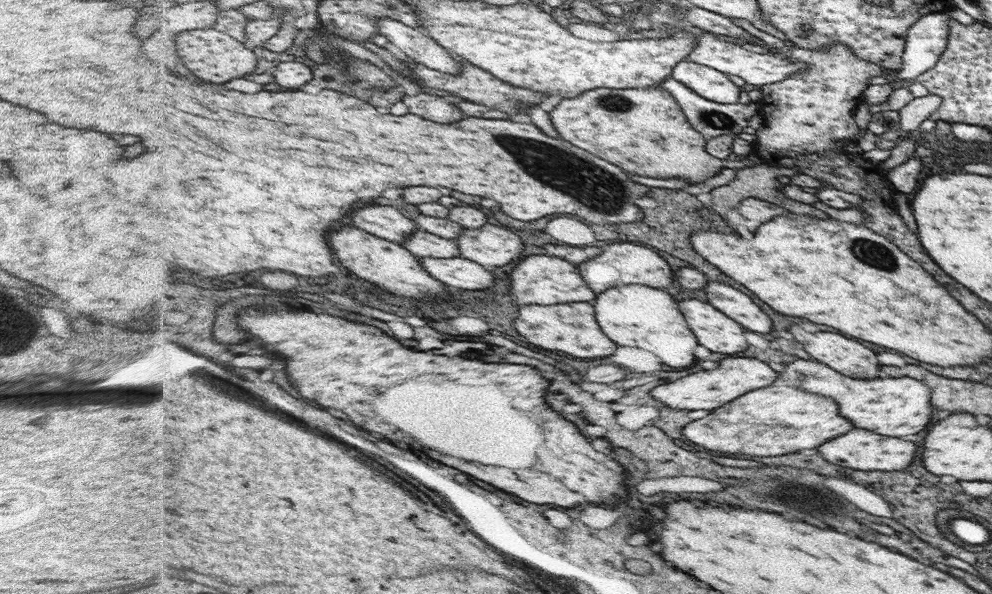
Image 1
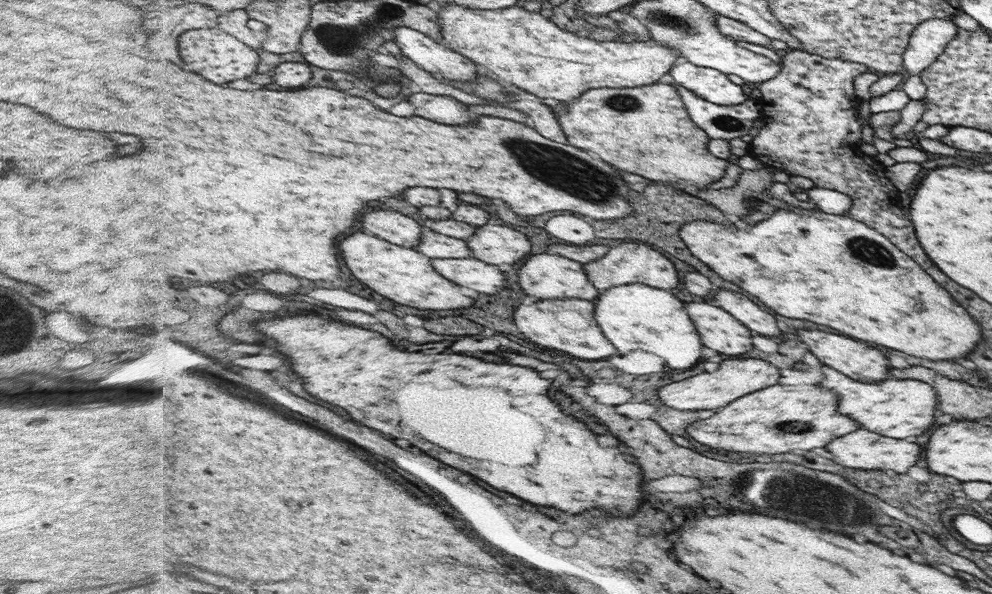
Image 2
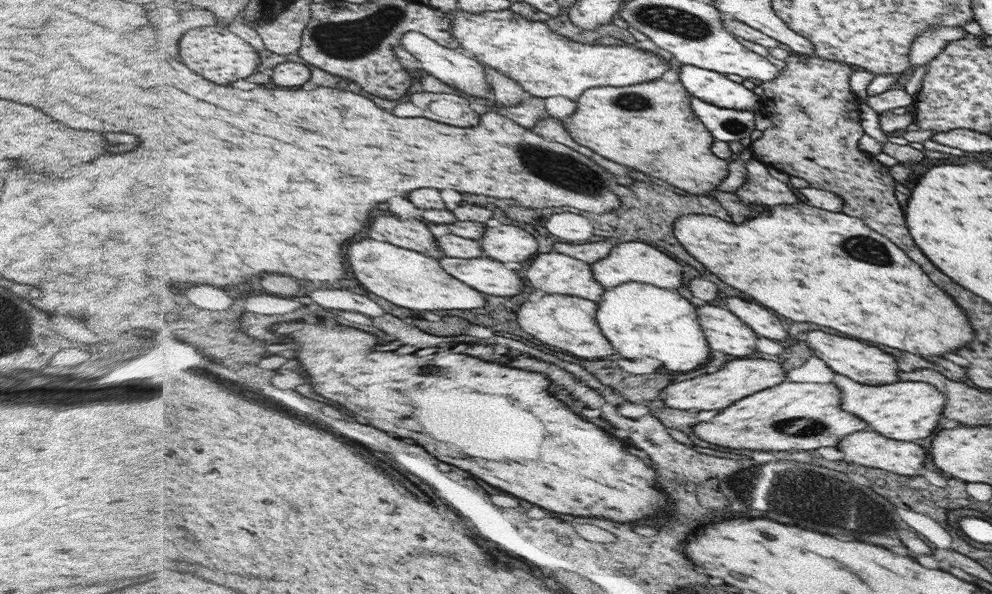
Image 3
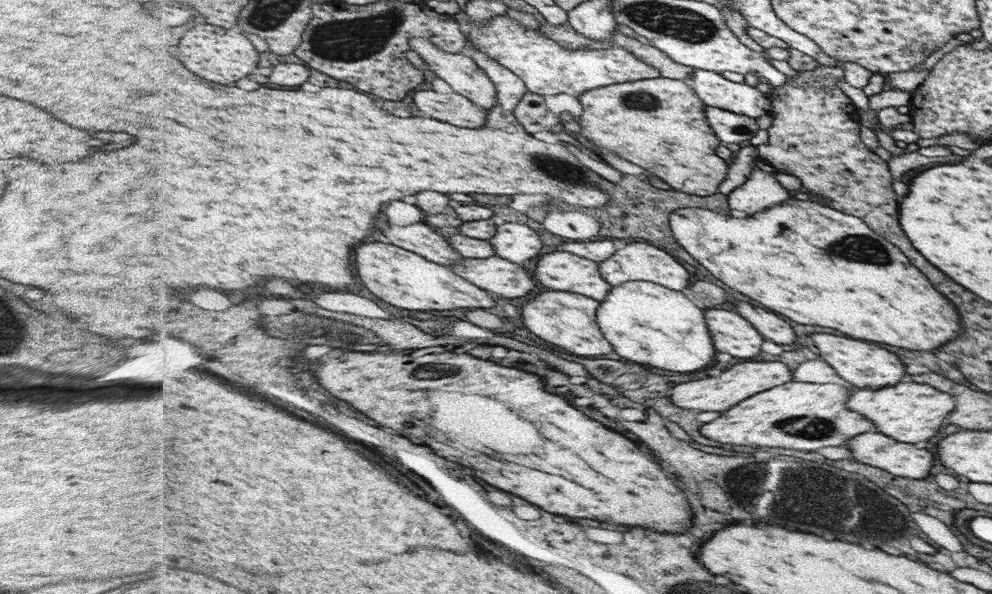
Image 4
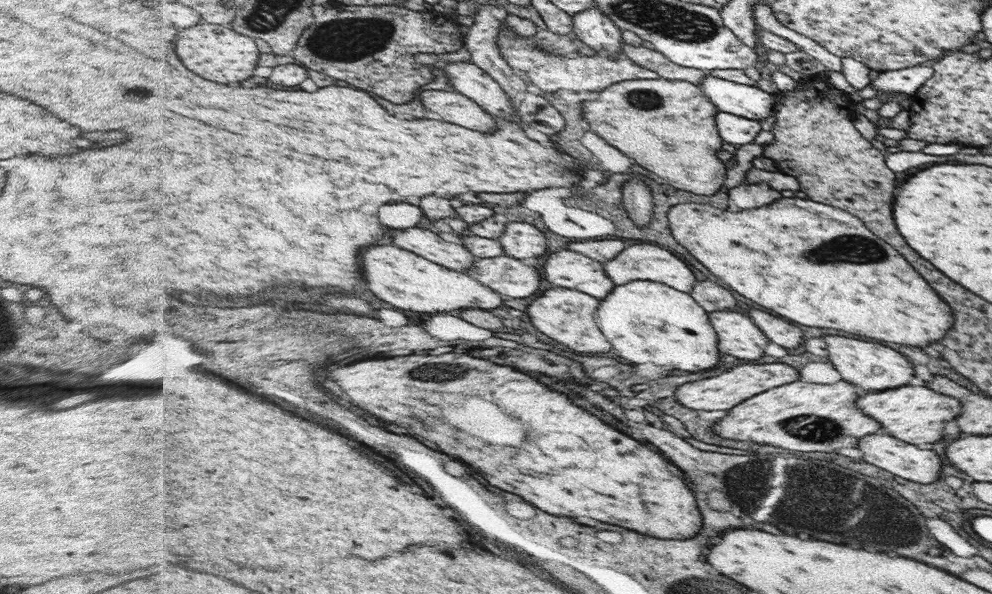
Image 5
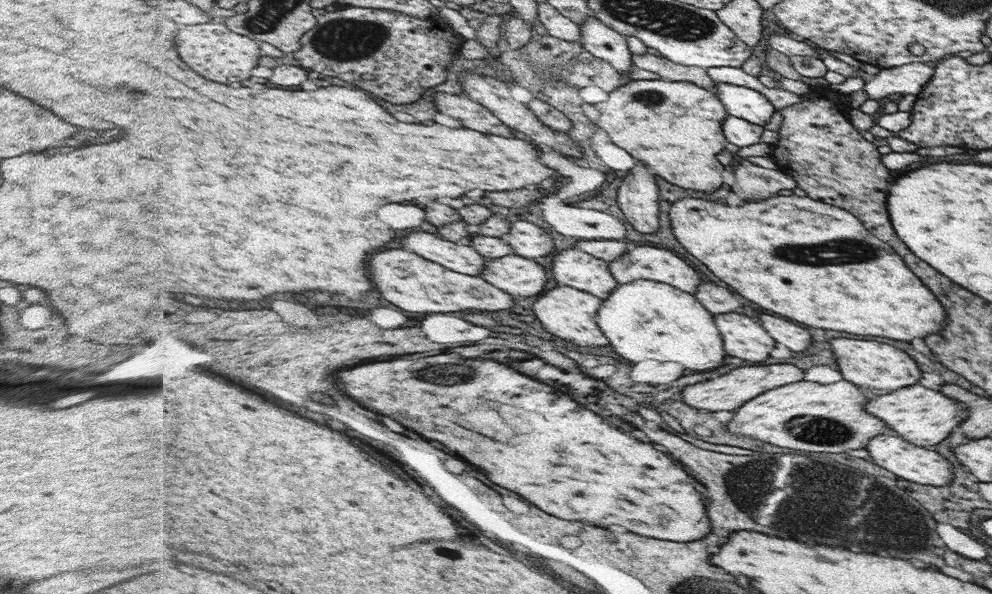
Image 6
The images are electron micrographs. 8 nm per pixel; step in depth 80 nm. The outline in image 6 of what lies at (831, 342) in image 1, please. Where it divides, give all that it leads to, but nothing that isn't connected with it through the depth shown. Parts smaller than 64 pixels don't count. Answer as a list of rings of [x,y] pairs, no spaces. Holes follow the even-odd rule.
[[[838,338],[830,342],[832,344],[828,348],[832,348],[834,352],[838,360],[838,368],[844,374],[844,380],[850,380],[866,390],[874,390],[876,394],[888,394],[892,390],[912,386],[922,376],[918,370],[918,364],[906,352],[890,344],[870,342],[870,340],[848,340],[848,338]]]

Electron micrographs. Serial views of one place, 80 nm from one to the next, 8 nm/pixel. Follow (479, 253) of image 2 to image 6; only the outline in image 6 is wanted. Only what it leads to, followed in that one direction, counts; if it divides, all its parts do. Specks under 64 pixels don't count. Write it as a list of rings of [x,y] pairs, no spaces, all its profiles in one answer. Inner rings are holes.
[[[525,220],[512,222],[512,227],[502,239],[512,245],[513,254],[526,258],[546,256],[554,248],[552,238],[542,228]]]

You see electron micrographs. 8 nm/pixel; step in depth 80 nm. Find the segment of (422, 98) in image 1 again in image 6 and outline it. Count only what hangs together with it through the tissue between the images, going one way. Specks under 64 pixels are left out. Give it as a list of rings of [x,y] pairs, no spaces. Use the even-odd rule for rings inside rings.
[[[436,91],[433,94],[433,104],[437,112],[452,116],[454,120],[460,120],[464,128],[472,128],[472,130],[496,134],[496,136],[514,136],[516,133],[487,108],[474,102],[468,96]]]

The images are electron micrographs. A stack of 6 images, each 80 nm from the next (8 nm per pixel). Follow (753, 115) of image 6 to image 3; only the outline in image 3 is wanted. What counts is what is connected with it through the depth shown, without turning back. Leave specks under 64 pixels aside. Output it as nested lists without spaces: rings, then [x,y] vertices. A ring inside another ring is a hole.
[[[679,65],[678,78],[693,97],[710,104],[759,111],[760,96],[743,84],[732,82],[726,75],[697,66]]]

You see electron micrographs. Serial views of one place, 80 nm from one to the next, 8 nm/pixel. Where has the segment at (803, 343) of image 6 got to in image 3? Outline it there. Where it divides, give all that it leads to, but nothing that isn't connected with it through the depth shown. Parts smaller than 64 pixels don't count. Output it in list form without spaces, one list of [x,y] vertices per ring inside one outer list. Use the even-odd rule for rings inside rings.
[[[730,296],[724,300],[724,306],[730,308],[730,312],[734,312],[736,316],[742,316],[742,320],[746,320],[746,324],[750,324],[750,328],[754,328],[754,332],[758,332],[760,336],[785,342],[784,327],[778,324],[778,318],[753,300],[748,302],[746,298]]]

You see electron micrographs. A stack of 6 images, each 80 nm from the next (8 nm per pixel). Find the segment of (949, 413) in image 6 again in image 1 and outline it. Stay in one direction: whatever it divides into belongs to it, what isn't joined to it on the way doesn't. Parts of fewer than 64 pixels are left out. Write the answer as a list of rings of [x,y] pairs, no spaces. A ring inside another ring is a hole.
[[[792,358],[785,363],[784,372],[778,374],[780,378],[788,380],[800,380],[800,388],[810,394],[819,394],[836,400],[836,404],[854,420],[856,428],[882,432],[884,436],[908,436],[918,434],[930,424],[932,416],[932,404],[930,404],[930,388],[914,378],[902,376],[902,378],[874,378],[874,380],[854,380],[848,376],[838,374],[836,370],[828,368],[820,361],[803,358]]]

